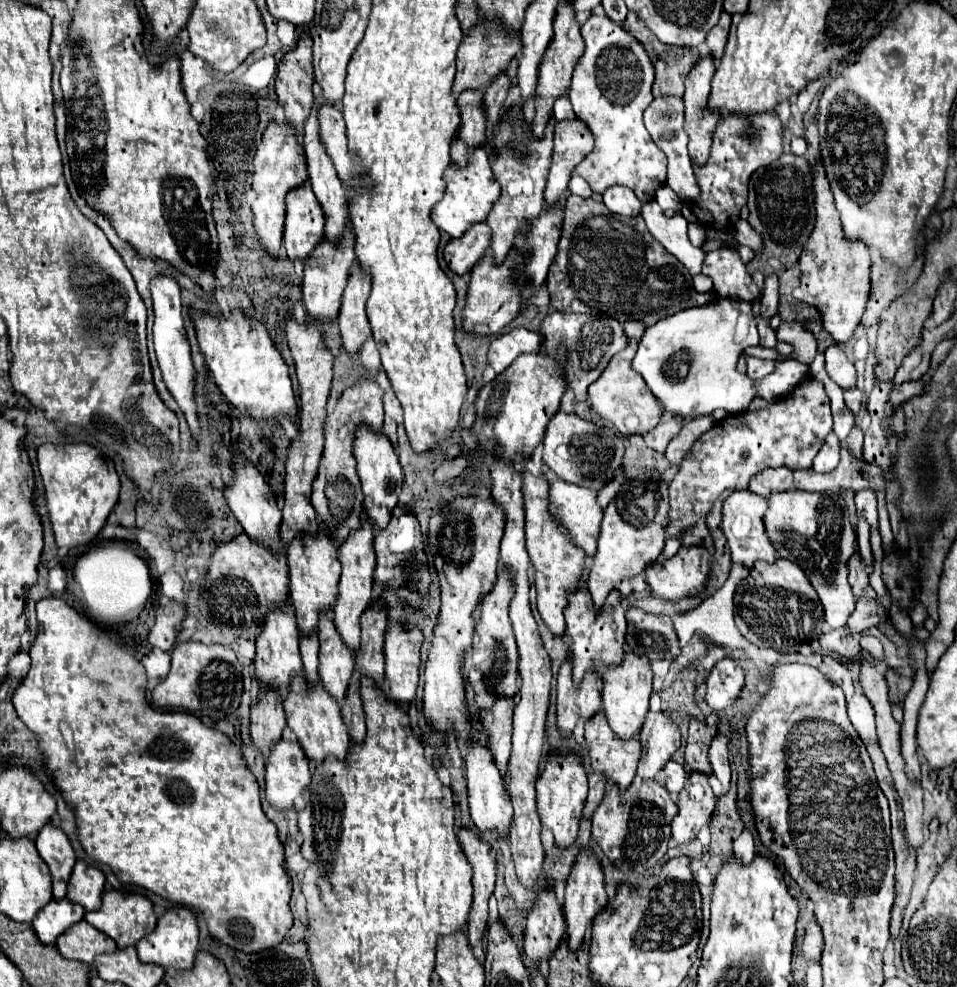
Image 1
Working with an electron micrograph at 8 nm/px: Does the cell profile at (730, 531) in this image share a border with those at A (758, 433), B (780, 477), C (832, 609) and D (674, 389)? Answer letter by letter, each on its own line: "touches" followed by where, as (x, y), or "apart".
A: touches (739, 490)
B: touches (757, 494)
C: touches (766, 530)
D: apart

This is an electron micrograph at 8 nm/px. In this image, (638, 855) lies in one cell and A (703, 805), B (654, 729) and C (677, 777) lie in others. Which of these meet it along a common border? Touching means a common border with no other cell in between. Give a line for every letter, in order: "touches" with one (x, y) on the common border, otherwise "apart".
A: touches (672, 820)
B: touches (645, 779)
C: touches (665, 787)

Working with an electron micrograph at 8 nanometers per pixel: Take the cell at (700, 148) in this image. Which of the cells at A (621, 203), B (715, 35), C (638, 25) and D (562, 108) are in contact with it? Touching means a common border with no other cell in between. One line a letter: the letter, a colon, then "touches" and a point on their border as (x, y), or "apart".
A: apart
B: touches (711, 56)
C: touches (694, 66)
D: apart

